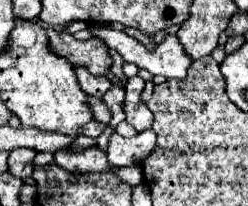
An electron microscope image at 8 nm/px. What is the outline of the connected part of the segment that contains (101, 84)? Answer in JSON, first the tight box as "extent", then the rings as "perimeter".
{"extent":[73,66,111,98],"perimeter":[[[73,66],[75,68],[75,76],[77,76],[77,82],[81,86],[83,92],[87,92],[89,96],[97,96],[101,98],[109,88],[111,88],[111,82],[109,78],[99,78],[99,76],[93,76],[87,68],[83,66]]]}

